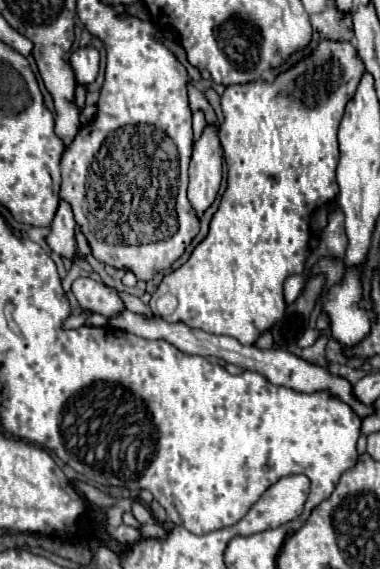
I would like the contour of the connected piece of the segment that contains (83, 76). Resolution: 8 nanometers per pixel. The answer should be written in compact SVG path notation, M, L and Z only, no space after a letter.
M92 46L78 48L78 50L70 56L70 66L72 66L74 74L76 74L76 104L78 104L80 108L84 108L86 86L96 80L98 68L100 68L98 50L94 50Z

